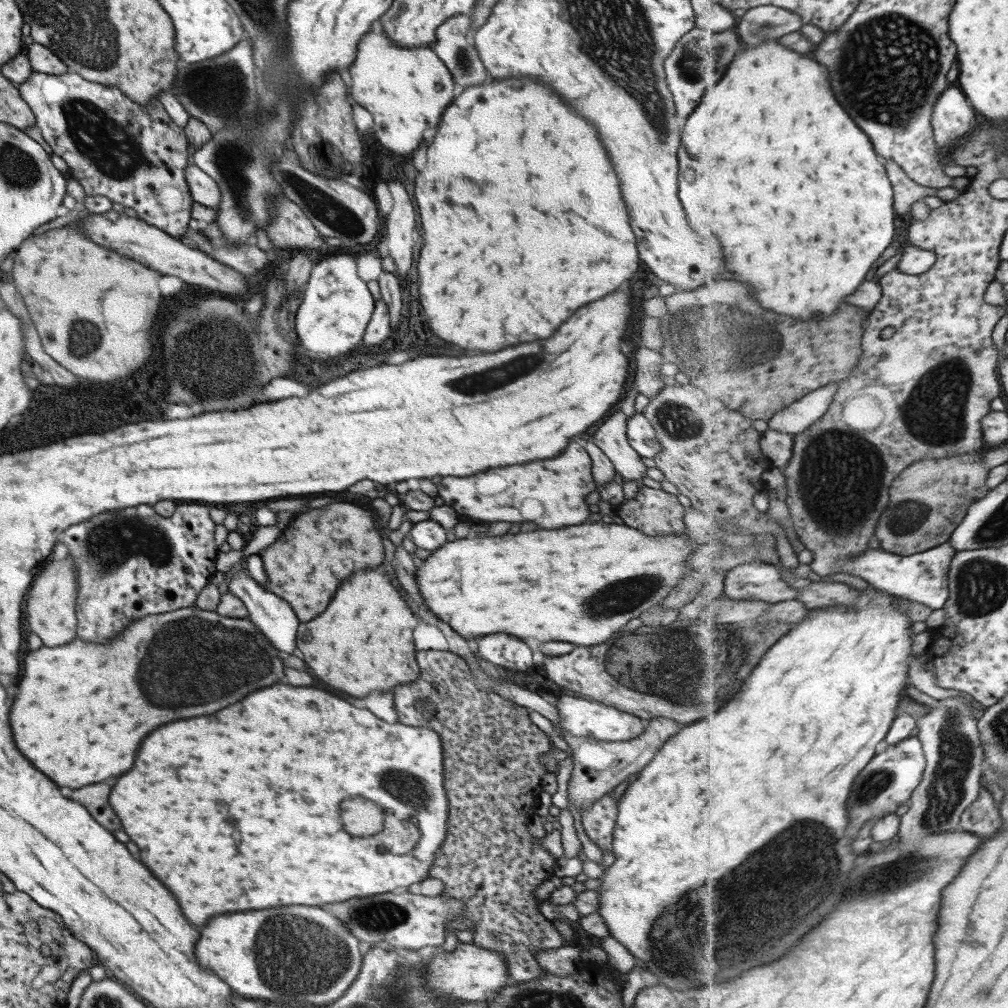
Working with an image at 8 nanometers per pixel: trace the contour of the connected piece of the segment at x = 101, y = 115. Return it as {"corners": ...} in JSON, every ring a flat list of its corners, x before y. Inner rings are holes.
{"corners":[[32,70,30,78,17,87,35,114,42,138,52,147,54,154,62,156,71,178,82,185,87,196,104,196,116,204,132,208,144,222,185,242,192,204,195,203,185,176,185,169,190,165,188,140,184,129,172,121,158,99,152,98,150,104,142,106,130,100,118,87,90,82,70,70,66,74,44,74]]}

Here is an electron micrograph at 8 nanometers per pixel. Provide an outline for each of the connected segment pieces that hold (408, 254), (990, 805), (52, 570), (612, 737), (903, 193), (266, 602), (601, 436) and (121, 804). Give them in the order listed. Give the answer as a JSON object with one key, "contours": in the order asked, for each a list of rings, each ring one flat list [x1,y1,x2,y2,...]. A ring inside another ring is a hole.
{"contours":[[[388,182,388,189,394,199,392,210,386,218,386,237,388,238,388,254,396,268,398,279,403,279,412,266,414,240,416,239,416,214,410,202,408,192,400,182]],[[983,788,978,800,963,814,962,829,986,836,994,836,1004,827,1004,817,994,794]],[[68,558,52,562,40,576,32,581,26,600,26,620,30,630,37,634,43,646,56,647,71,643,77,638,77,616,75,600,78,597,78,580,74,570,74,560]],[[561,696,558,699,557,712,561,719,562,729,572,736,610,742,627,741,644,733,642,719,605,705,605,703,582,696]],[[888,158,885,164,888,168,890,179,894,182,898,214,902,214,902,216,911,214,912,204,923,201,926,196,938,196,938,190,915,182,902,169,902,166,898,165,898,162,894,162,894,160]],[[243,570,236,572,236,576,232,578,232,582,228,586,228,592,242,600,248,609,249,620,272,642,274,648,278,648,280,652,288,652,288,654,292,654,296,650,296,634,300,620,288,601,267,591,263,585,260,585,251,576,247,576]],[[618,408,598,426,592,440,613,462,615,471,624,481,642,483,642,478,647,476,647,466,628,443,626,424,627,416]],[[274,684,262,690,250,692,244,700,226,708,226,720,220,720,218,714,202,716,202,718,188,718,168,722,152,730,138,750,138,758,130,772,122,774,112,788,110,806,122,820,124,832,130,836,132,842,140,848,140,860,146,868,162,882,166,888,178,898,178,906,182,914,188,918,190,924,202,926,212,918,216,912,236,912,236,910,262,910,262,908,276,908,276,906,290,906,290,904,304,904,304,906,320,906,326,902,342,902,354,896,370,896,386,892,402,892,412,886,414,882,421,882,428,878,428,869,434,864,436,853,446,837,446,819,450,812,450,802,443,785,444,754,440,746,439,734,428,727,406,726,405,723,388,724,376,718,370,710,356,708,344,700,328,692,320,692,316,688,300,688,300,686,286,686],[350,794,362,794,368,800,374,800,382,806,386,826,376,836,368,838,352,838,344,832,342,820,338,814,340,802,346,800]]]}

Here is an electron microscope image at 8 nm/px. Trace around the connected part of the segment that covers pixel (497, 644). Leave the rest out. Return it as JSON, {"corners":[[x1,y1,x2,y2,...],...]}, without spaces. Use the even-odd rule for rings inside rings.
{"corners":[[506,634,484,636,478,642,476,650,480,658,508,670,524,672,532,666,533,662,532,650,522,640,506,636]]}

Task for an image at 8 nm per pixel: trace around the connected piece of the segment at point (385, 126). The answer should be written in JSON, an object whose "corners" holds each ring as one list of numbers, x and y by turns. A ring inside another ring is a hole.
{"corners":[[384,30,382,32,370,31,361,38,357,44,356,58,352,66,348,68,352,78,352,89,350,97,358,101,373,116,373,132,378,142,388,148,392,154,408,156,423,143,422,136,426,128,437,127,441,121,446,106,454,98,454,80,448,67,430,46,409,48,396,46]]}

